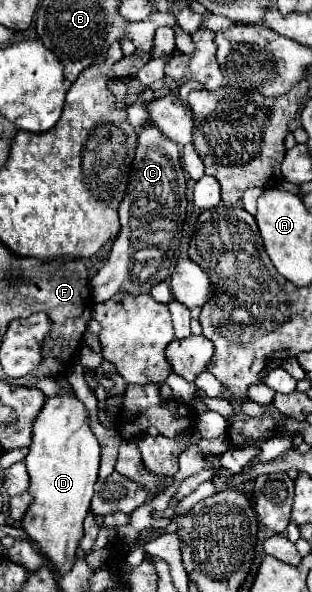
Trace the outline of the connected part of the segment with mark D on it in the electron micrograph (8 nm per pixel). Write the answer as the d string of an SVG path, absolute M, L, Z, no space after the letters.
M58 378L56 384L62 388L60 394L48 396L42 412L34 420L32 428L32 444L28 446L28 454L24 458L28 474L30 474L30 496L32 504L22 518L22 528L28 536L38 544L40 554L54 564L60 572L68 572L74 564L74 556L78 550L78 542L82 538L82 522L90 510L90 500L94 494L94 484L98 478L98 462L100 462L100 444L88 426L86 406L76 398L68 378Z

